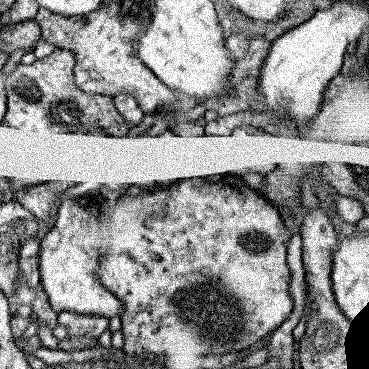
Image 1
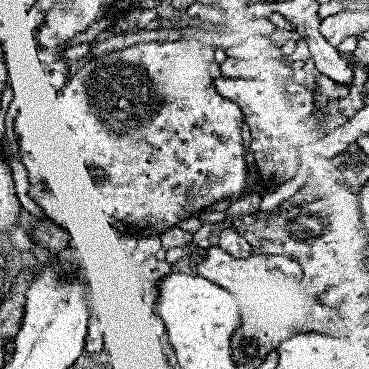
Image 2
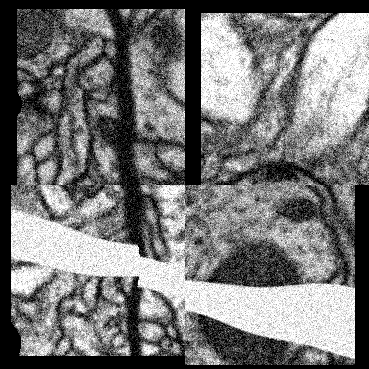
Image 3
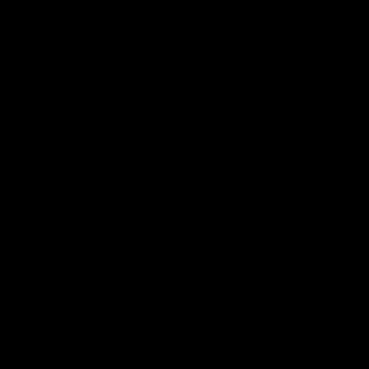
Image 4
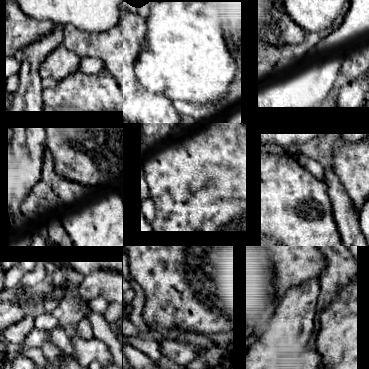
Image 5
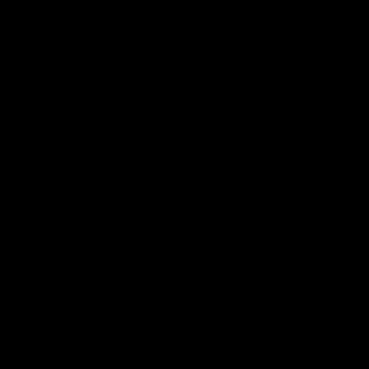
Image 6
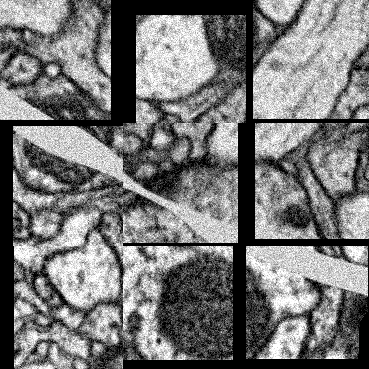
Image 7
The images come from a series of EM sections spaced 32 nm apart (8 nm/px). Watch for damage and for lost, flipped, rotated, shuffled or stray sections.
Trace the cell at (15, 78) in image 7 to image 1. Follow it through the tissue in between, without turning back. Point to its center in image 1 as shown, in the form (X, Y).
(23, 35)

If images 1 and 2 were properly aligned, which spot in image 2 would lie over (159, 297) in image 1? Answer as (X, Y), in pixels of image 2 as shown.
(175, 99)

